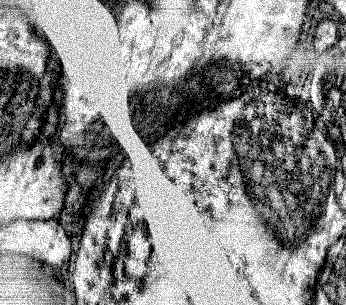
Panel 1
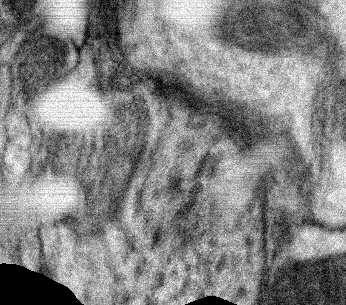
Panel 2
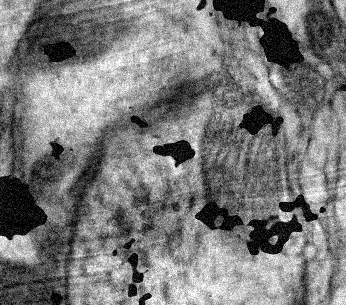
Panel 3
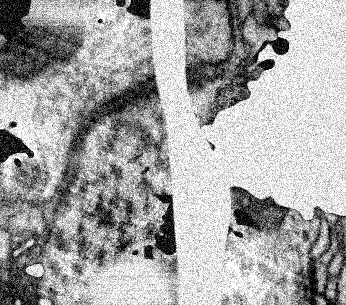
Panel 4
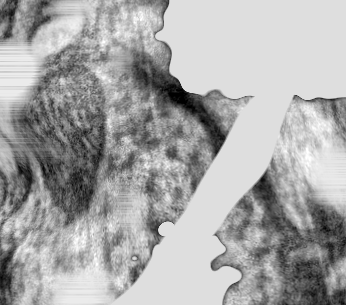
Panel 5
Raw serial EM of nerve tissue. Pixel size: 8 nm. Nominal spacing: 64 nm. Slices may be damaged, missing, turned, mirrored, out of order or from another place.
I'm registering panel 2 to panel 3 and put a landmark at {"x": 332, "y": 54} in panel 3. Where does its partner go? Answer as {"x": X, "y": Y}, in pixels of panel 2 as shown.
{"x": 10, "y": 19}

